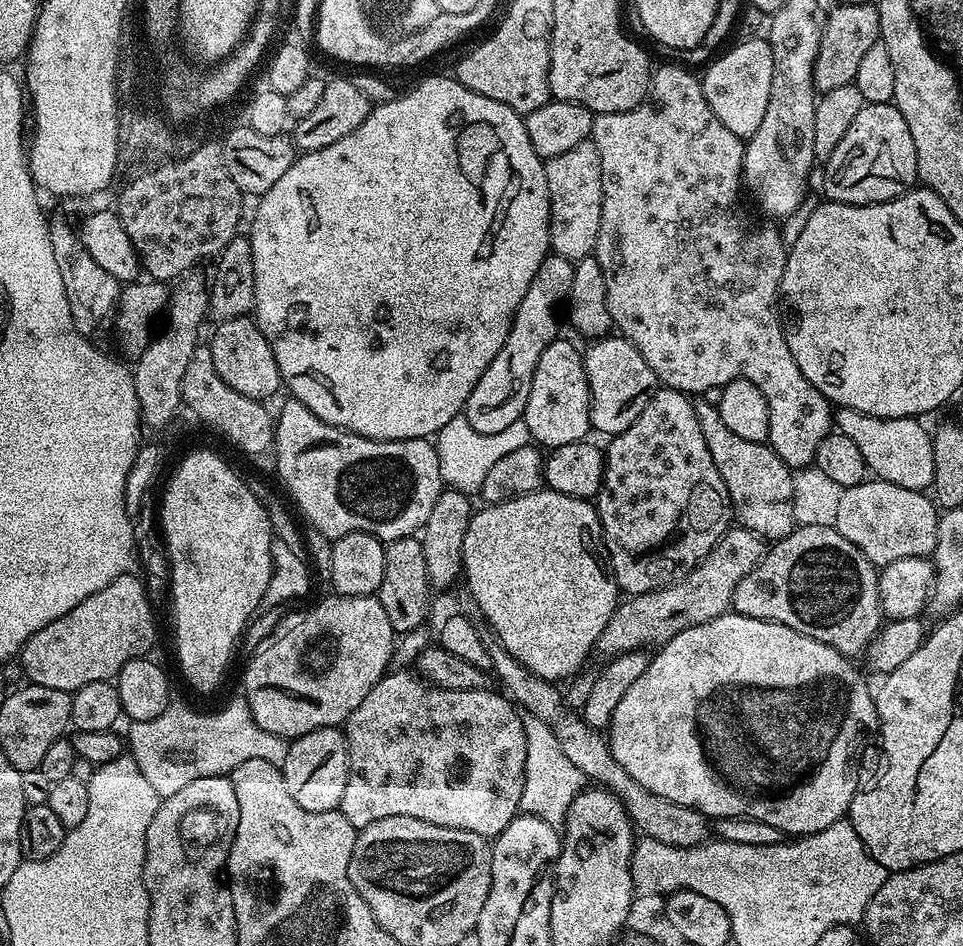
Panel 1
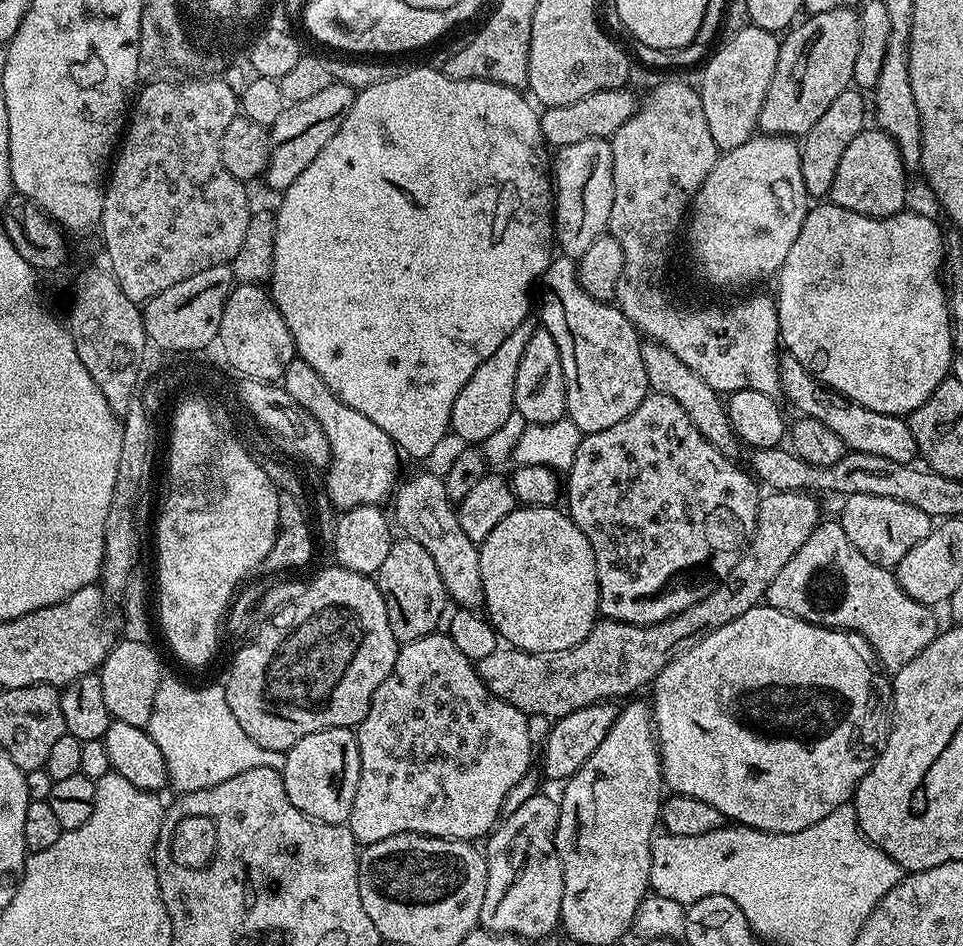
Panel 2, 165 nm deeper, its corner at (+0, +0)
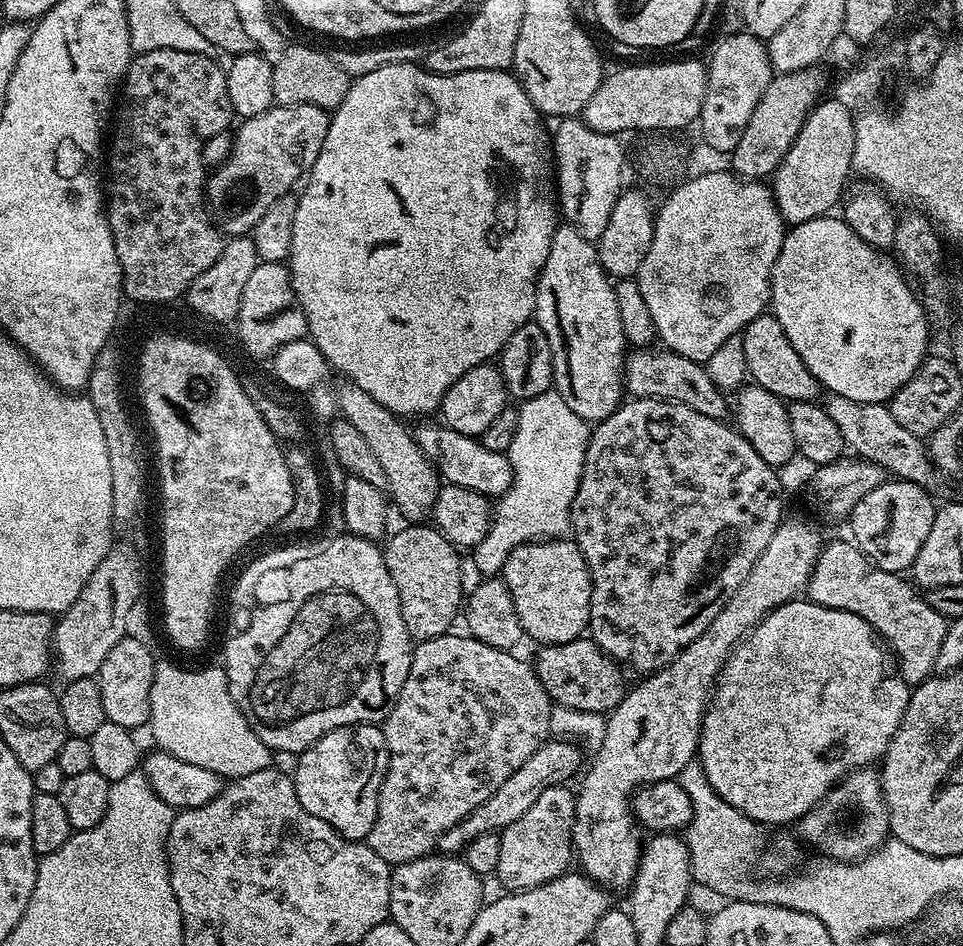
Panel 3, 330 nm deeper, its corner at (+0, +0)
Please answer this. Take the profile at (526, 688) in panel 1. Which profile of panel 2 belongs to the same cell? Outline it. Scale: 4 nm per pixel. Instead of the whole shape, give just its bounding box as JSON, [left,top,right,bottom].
[391,472,484,609]

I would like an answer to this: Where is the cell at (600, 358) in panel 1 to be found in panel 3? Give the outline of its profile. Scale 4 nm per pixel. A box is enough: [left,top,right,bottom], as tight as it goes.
[534,222,626,422]

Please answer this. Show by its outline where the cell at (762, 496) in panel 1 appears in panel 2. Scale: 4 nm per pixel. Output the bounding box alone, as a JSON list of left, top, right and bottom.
[640,342,742,457]

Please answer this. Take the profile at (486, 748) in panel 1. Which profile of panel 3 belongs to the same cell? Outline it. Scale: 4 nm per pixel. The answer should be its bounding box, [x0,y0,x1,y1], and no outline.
[367,634,553,866]

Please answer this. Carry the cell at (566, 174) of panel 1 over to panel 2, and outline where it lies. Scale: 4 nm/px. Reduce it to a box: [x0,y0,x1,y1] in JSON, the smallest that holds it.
[554,138,614,258]

